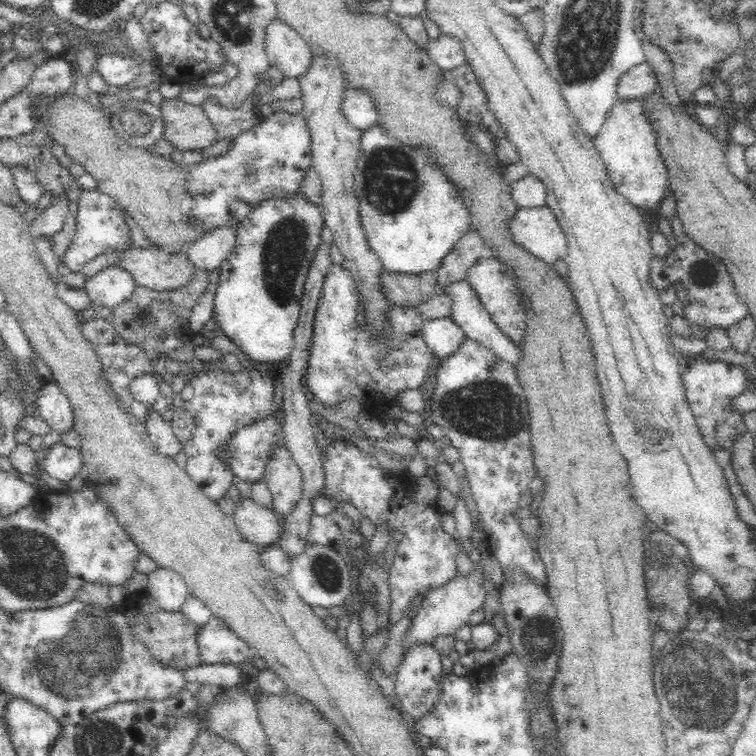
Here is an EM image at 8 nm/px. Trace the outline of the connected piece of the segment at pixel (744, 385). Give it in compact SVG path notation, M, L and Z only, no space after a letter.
M676 350L675 357L686 403L694 415L702 440L711 450L712 448L724 448L732 455L738 436L749 432L744 424L745 412L736 411L733 403L742 392L749 388L748 376L750 374L740 365L718 361L718 359L702 358L700 354Z

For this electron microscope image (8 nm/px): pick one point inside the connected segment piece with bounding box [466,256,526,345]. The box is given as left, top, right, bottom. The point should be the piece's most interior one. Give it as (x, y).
(492, 282)

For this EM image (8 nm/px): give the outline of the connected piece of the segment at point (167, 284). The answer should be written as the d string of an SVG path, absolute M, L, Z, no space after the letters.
M133 245L127 252L122 253L116 266L128 270L137 287L159 292L187 286L199 270L190 261L186 251L180 255L172 255L158 246L145 249Z

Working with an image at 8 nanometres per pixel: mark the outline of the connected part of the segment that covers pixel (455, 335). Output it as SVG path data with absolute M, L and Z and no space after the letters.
M449 317L424 320L422 337L434 356L450 356L464 340L464 333Z

